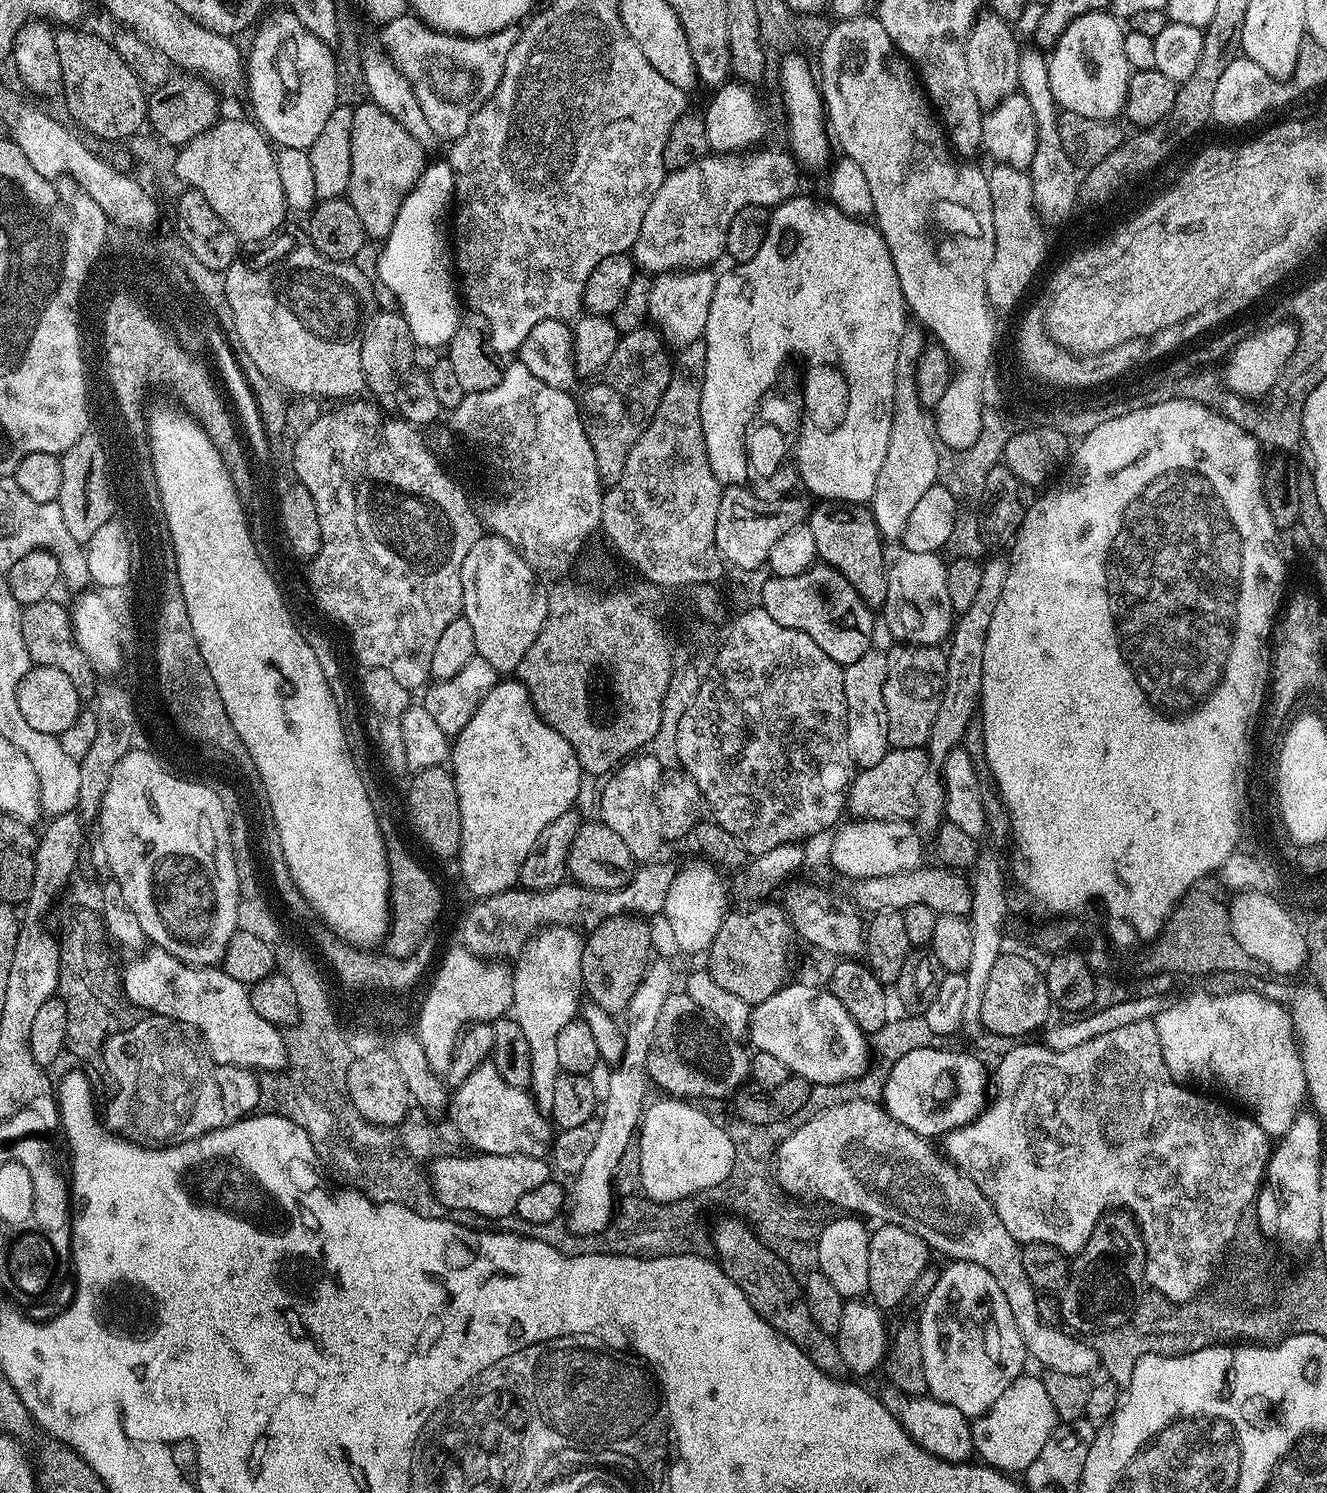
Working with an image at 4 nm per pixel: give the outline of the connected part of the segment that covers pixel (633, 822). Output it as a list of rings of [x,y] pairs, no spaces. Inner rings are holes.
[[[633,754],[621,763],[603,781],[604,789],[600,792],[600,816],[599,819],[630,850],[630,854],[638,862],[648,862],[660,852],[656,847],[656,820],[652,820],[652,784],[655,783],[655,773],[662,768],[661,761],[655,760],[648,754]]]

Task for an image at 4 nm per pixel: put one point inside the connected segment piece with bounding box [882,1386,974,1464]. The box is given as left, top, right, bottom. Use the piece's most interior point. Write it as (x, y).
(941, 1429)

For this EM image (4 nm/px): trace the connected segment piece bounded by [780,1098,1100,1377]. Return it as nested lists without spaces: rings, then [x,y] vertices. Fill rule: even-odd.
[[[868,1099],[842,1102],[794,1130],[793,1138],[781,1149],[781,1178],[790,1182],[790,1186],[818,1190],[820,1194],[832,1197],[832,1200],[839,1201],[840,1204],[848,1204],[848,1208],[864,1208],[864,1215],[867,1212],[877,1212],[878,1221],[883,1216],[888,1216],[898,1226],[921,1236],[928,1243],[929,1249],[936,1251],[937,1248],[938,1251],[952,1256],[948,1258],[956,1262],[982,1266],[982,1270],[986,1270],[992,1275],[994,1282],[998,1282],[1002,1294],[1006,1294],[1010,1314],[1014,1314],[1018,1334],[1022,1334],[1025,1353],[1031,1359],[1033,1356],[1048,1372],[1091,1377],[1092,1371],[1100,1368],[1100,1355],[1071,1331],[1060,1326],[1043,1324],[1036,1305],[1038,1293],[1032,1287],[1030,1278],[1026,1278],[1026,1270],[1022,1267],[1022,1245],[1013,1238],[1010,1230],[1006,1230],[1006,1226],[1002,1226],[1002,1218],[998,1218],[994,1206],[982,1194],[982,1190],[978,1190],[976,1183],[965,1172],[960,1171],[947,1155],[939,1151],[936,1153],[925,1137],[902,1126],[902,1122],[895,1120],[877,1101],[875,1104]]]

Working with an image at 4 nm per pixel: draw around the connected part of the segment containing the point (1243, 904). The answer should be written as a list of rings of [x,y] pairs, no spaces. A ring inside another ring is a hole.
[[[1237,891],[1233,895],[1237,896],[1227,905],[1229,925],[1233,930],[1233,936],[1246,950],[1246,954],[1258,958],[1261,962],[1266,962],[1277,977],[1288,978],[1286,976],[1291,972],[1298,971],[1300,967],[1304,968],[1309,959],[1308,947],[1299,932],[1297,919],[1283,903],[1276,901],[1268,891],[1248,891]]]

